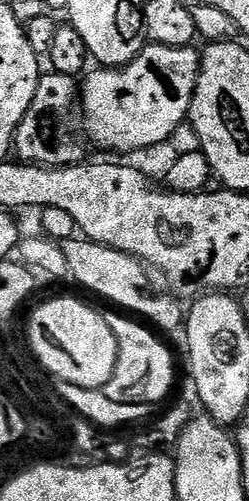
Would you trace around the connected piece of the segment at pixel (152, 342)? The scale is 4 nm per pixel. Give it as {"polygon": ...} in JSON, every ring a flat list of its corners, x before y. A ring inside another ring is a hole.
{"polygon":[[108,314,106,321,109,329,113,329,117,337,119,356,117,365,113,369,113,377,109,377,102,391,105,397,110,397,112,401,121,401,125,405,137,405,138,403,158,405,170,393,171,386,175,383,175,359,171,356,170,349,158,339,160,336,150,326,126,314,115,314,119,315]]}

